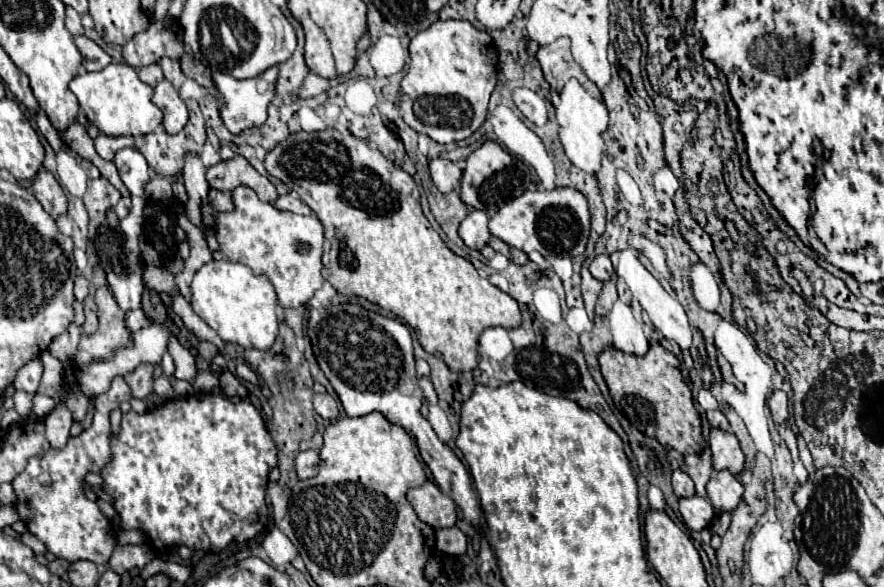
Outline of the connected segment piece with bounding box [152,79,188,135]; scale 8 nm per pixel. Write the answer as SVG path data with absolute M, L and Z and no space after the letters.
M160 81L154 87L154 105L160 107L160 111L164 113L164 129L170 135L176 135L178 131L182 131L182 127L188 123L188 109L184 105L184 101L178 97L178 91L174 89L174 85L170 81Z

